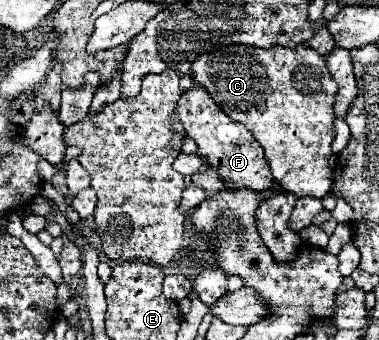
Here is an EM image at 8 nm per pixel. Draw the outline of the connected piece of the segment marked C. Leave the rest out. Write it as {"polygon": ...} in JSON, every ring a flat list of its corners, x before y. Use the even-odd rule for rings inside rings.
{"polygon":[[235,44,197,56,197,60,191,62,191,78,195,86,201,86,211,94,215,104,233,122,243,124,253,134,253,138,265,150,265,158,271,164,275,180,287,192,297,194,299,198,323,198,329,194,329,188,333,184,333,170,327,166,327,160,331,158,331,142,335,138,333,104,337,94,337,82,329,74,325,60,315,50,305,48,303,44,295,48,273,46,269,50]]}

